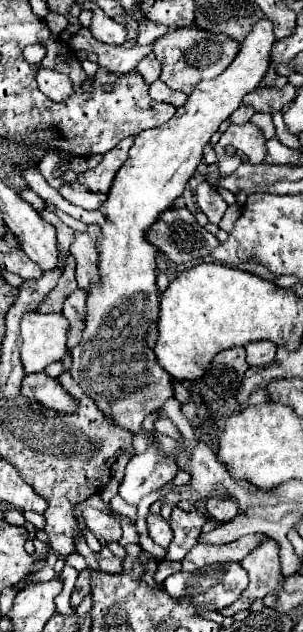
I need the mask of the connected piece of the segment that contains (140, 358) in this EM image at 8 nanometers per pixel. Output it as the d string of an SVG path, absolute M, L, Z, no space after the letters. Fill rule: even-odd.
M268 17L260 19L252 27L248 37L240 43L238 55L234 57L234 61L228 65L228 69L220 77L216 77L212 81L200 81L198 87L188 97L188 101L182 107L176 109L176 113L170 121L166 121L160 127L142 131L134 139L134 145L128 153L128 159L118 169L114 183L108 191L108 201L100 209L86 211L86 209L76 207L70 201L66 201L56 189L52 189L46 183L46 179L42 177L38 167L19 169L26 179L26 183L42 199L54 203L56 209L60 209L60 211L64 211L64 213L68 213L74 219L80 219L84 223L96 223L96 225L102 227L102 235L98 239L98 275L100 275L100 281L94 283L88 289L82 341L70 351L72 359L74 359L70 375L82 387L82 391L88 397L94 399L94 403L98 405L98 409L102 413L106 413L106 417L110 417L118 427L128 429L134 435L144 433L142 421L150 413L158 411L170 397L174 397L172 377L166 371L162 371L162 367L158 365L158 361L154 357L154 345L156 345L156 337L158 337L158 295L160 295L158 287L156 287L156 263L154 263L158 249L146 239L146 231L158 221L158 215L164 209L168 209L176 197L182 195L184 185L196 173L196 169L202 161L202 151L204 151L206 143L218 131L222 121L226 121L240 107L244 95L248 95L248 93L252 93L254 89L260 87L260 83L266 77L266 71L270 67L270 51L272 51L274 41L276 41L274 23Z

